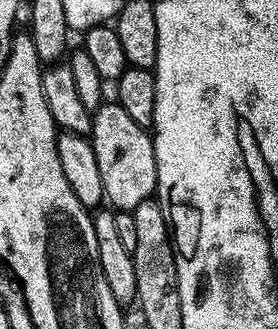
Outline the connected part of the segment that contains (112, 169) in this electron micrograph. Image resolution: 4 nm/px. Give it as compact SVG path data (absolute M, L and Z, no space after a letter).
M105 102L92 113L90 139L102 173L104 198L113 209L132 213L142 202L156 196L156 145L149 129L138 126L120 104Z

